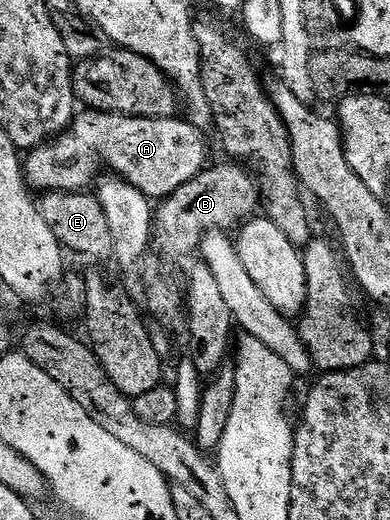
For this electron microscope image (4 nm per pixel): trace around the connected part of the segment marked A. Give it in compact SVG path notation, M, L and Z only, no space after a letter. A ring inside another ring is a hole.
M86 109L78 113L69 127L56 138L28 151L23 158L25 181L34 192L55 190L88 191L98 181L102 173L101 165L109 162L116 177L127 184L139 188L150 200L164 200L174 194L183 184L206 169L210 161L209 150L205 147L206 135L192 122L176 118L132 118L122 114L105 114L102 110Z

